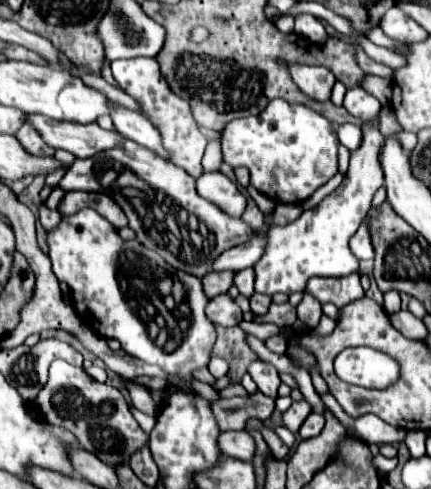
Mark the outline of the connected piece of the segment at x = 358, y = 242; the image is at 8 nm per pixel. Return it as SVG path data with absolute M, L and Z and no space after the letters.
M366 221L360 225L356 235L350 239L350 249L352 249L356 259L372 259L374 257L374 249L372 249L372 243L370 243L370 237L368 237Z

